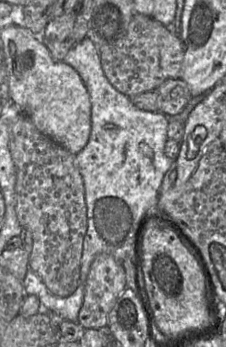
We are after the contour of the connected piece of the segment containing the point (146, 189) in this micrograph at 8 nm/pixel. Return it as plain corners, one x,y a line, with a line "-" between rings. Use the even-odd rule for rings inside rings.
89,38
76,43
62,61
78,72
91,101
90,137
83,150
75,156
75,166
84,182
88,220
80,262
80,280
76,291
66,298
53,295
42,279
30,269
22,283
27,296
39,298
41,311
53,312
63,320
77,322
85,282
94,259
100,254
109,254
122,263
129,252
132,252
134,259
145,227
156,217
160,188
173,164
165,155
168,123
176,120
184,124
205,95
192,97
180,114
167,117
159,111
138,109
130,98
111,85
103,72
99,50

